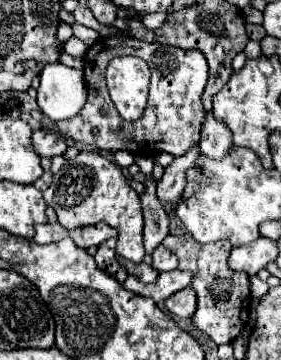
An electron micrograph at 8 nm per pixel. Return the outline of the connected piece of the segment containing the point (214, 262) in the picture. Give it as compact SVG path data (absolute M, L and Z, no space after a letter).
M169 234L163 240L163 246L169 248L179 258L179 270L193 272L191 288L197 294L197 312L193 314L193 324L205 332L215 344L233 342L241 328L247 322L251 294L249 294L249 276L247 272L235 272L227 266L227 258L231 252L231 244L227 240L217 240L209 244L199 244L195 240L185 240Z

